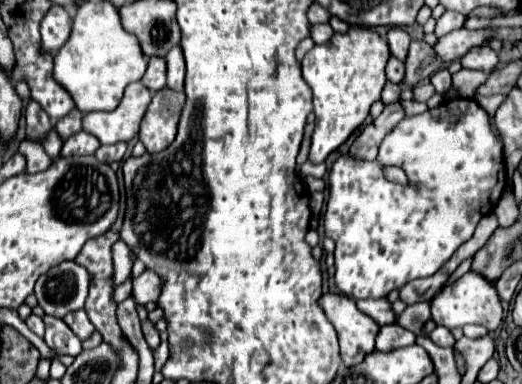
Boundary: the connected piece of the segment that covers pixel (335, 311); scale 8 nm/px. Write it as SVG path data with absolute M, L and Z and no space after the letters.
M324 294L318 304L322 306L328 322L336 328L340 340L340 356L346 366L360 364L364 354L374 350L374 336L380 326L362 314L354 300L344 294Z

